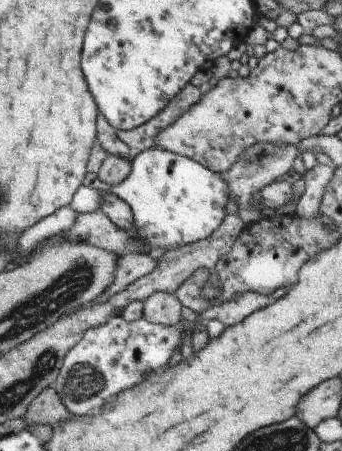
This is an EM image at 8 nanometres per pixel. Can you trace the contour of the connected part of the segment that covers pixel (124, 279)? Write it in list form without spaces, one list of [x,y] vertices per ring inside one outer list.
[[[127,252],[124,256],[119,258],[118,274],[115,275],[115,281],[110,289],[105,291],[99,299],[86,305],[86,307],[93,307],[95,303],[105,303],[109,301],[113,295],[117,295],[119,291],[124,291],[135,283],[137,279],[146,277],[149,273],[153,273],[161,259],[153,259],[148,254],[139,254],[134,252]]]

